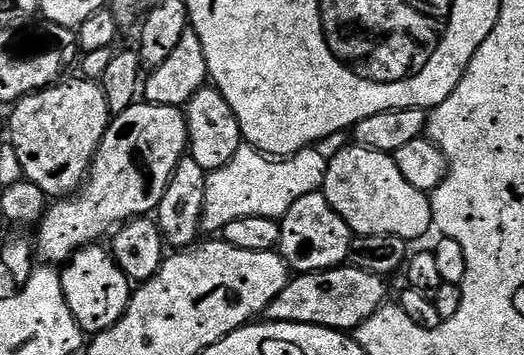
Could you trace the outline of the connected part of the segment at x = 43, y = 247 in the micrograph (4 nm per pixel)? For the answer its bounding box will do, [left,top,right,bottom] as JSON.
[34,101,188,265]

